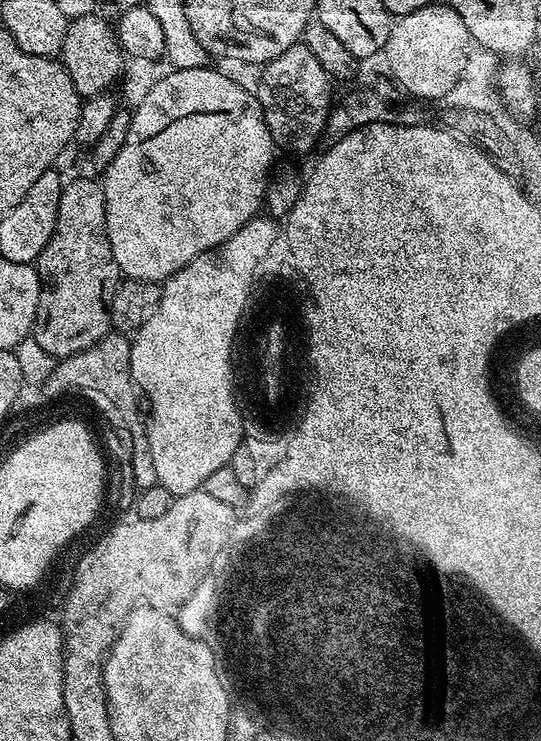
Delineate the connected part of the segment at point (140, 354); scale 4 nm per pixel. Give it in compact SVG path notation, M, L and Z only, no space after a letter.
M272 218L260 219L246 222L229 240L198 254L198 258L163 281L158 306L132 340L132 380L152 403L152 420L150 416L146 427L150 454L154 454L154 470L158 470L158 483L166 486L173 497L203 489L206 478L210 478L214 470L229 467L234 450L238 450L244 435L233 392L230 342L241 317L240 304L244 304L244 292L248 292L252 268L256 268L256 260L268 252L268 247L274 246Z

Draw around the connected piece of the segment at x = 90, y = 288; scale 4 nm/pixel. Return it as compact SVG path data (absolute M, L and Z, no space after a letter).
M80 176L77 180L64 184L58 202L58 218L54 222L54 234L50 234L50 242L46 242L46 250L42 250L34 267L40 279L40 297L31 338L47 354L55 358L73 356L94 346L108 335L112 328L110 302L114 290L121 282L122 273L110 250L106 230L106 198L103 183L99 179L91 180L88 176Z

